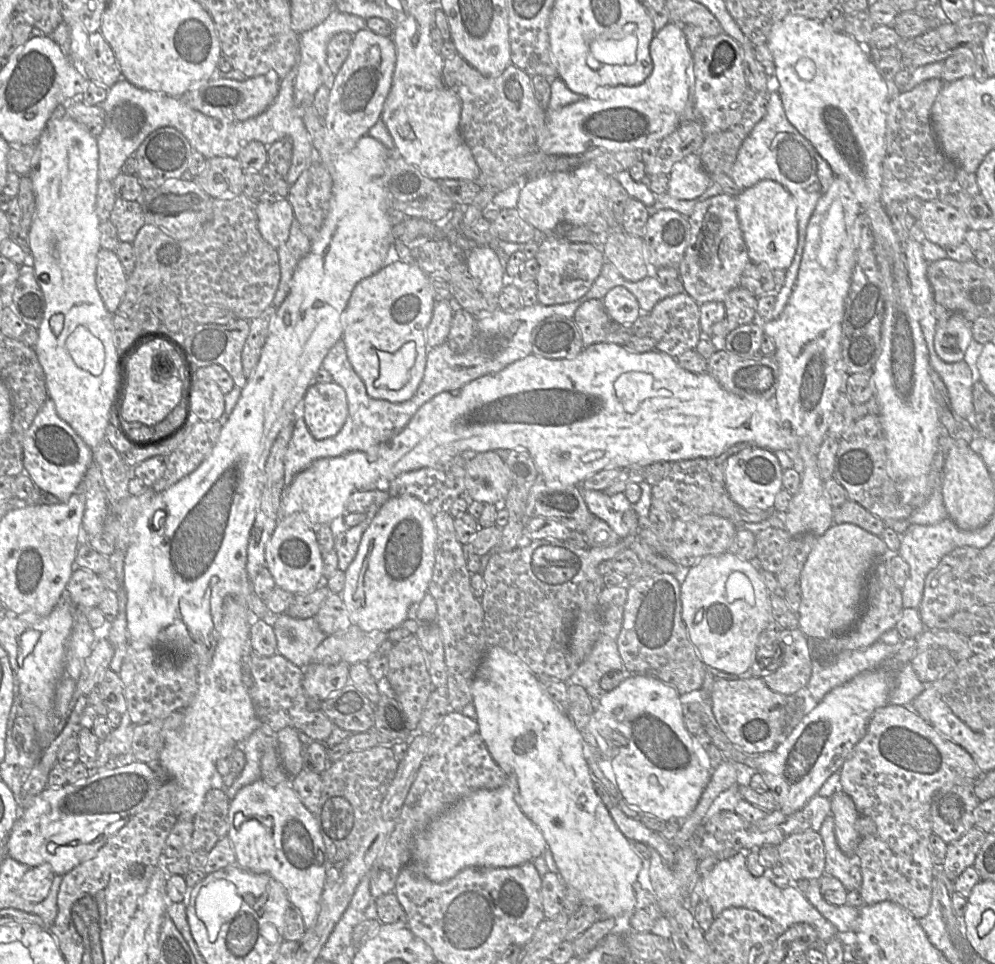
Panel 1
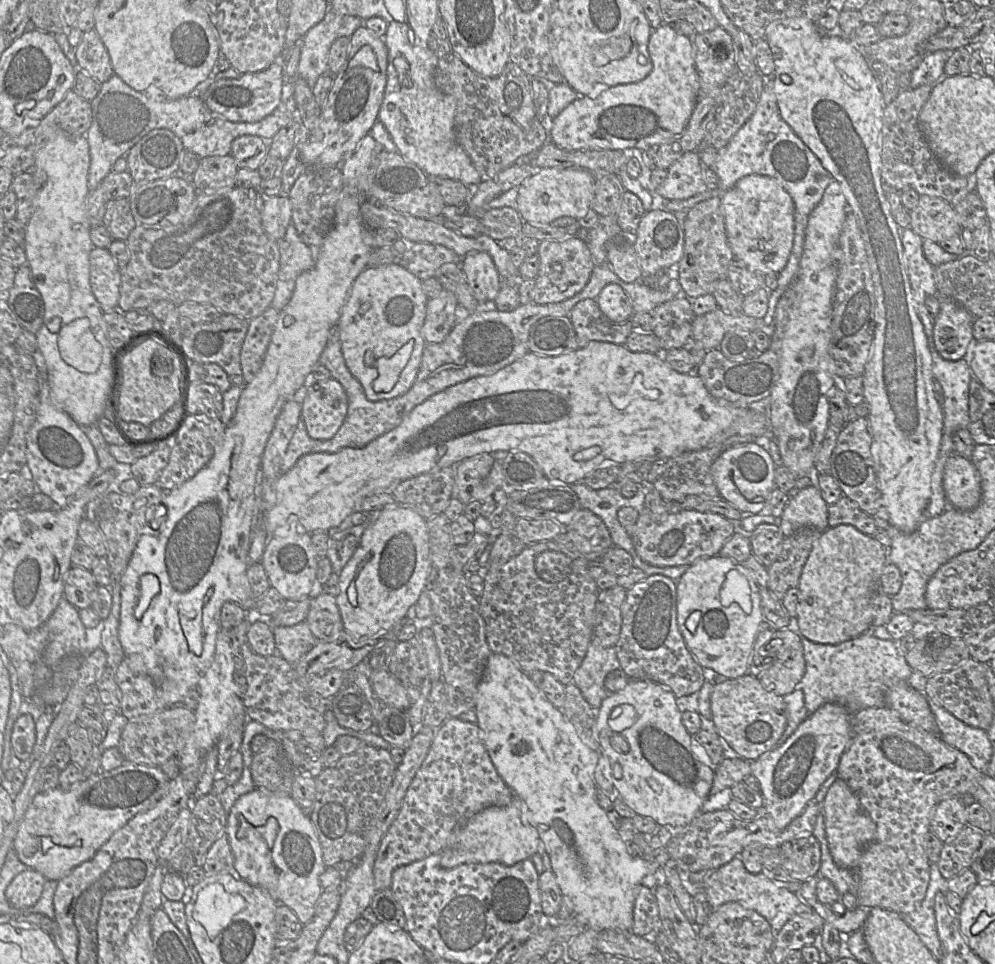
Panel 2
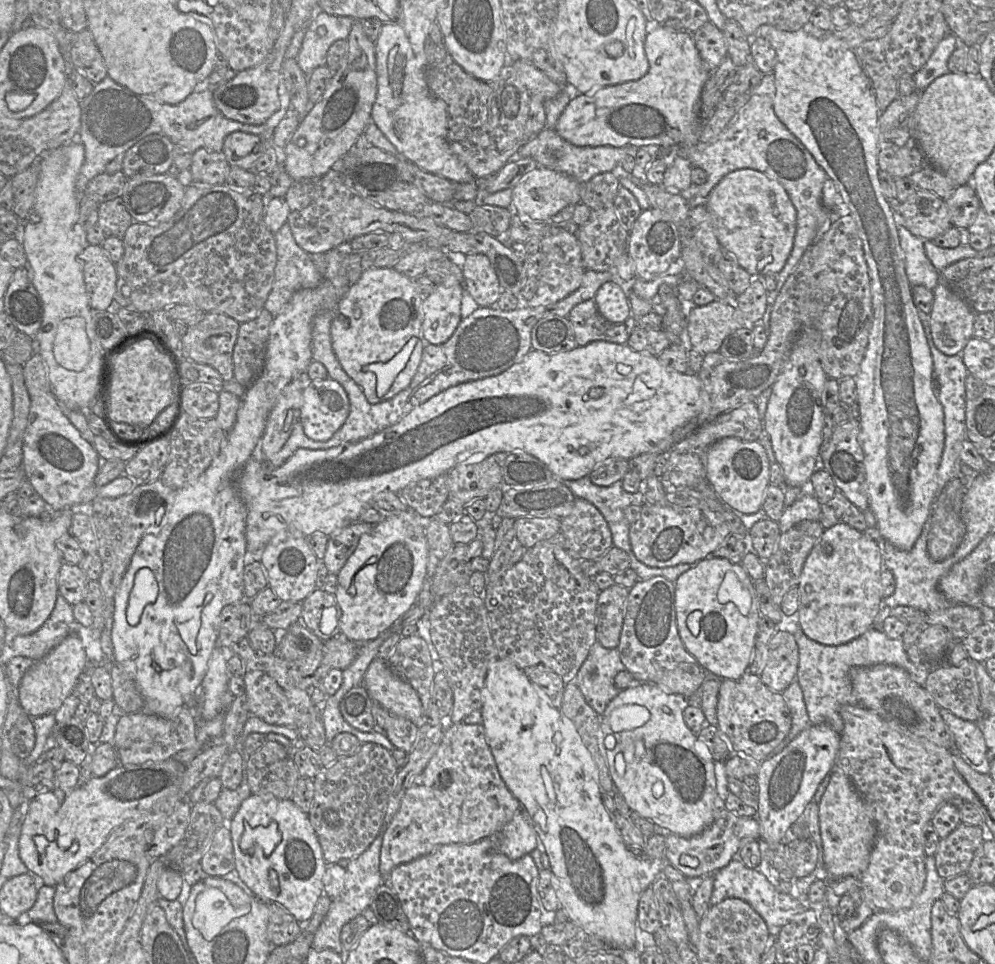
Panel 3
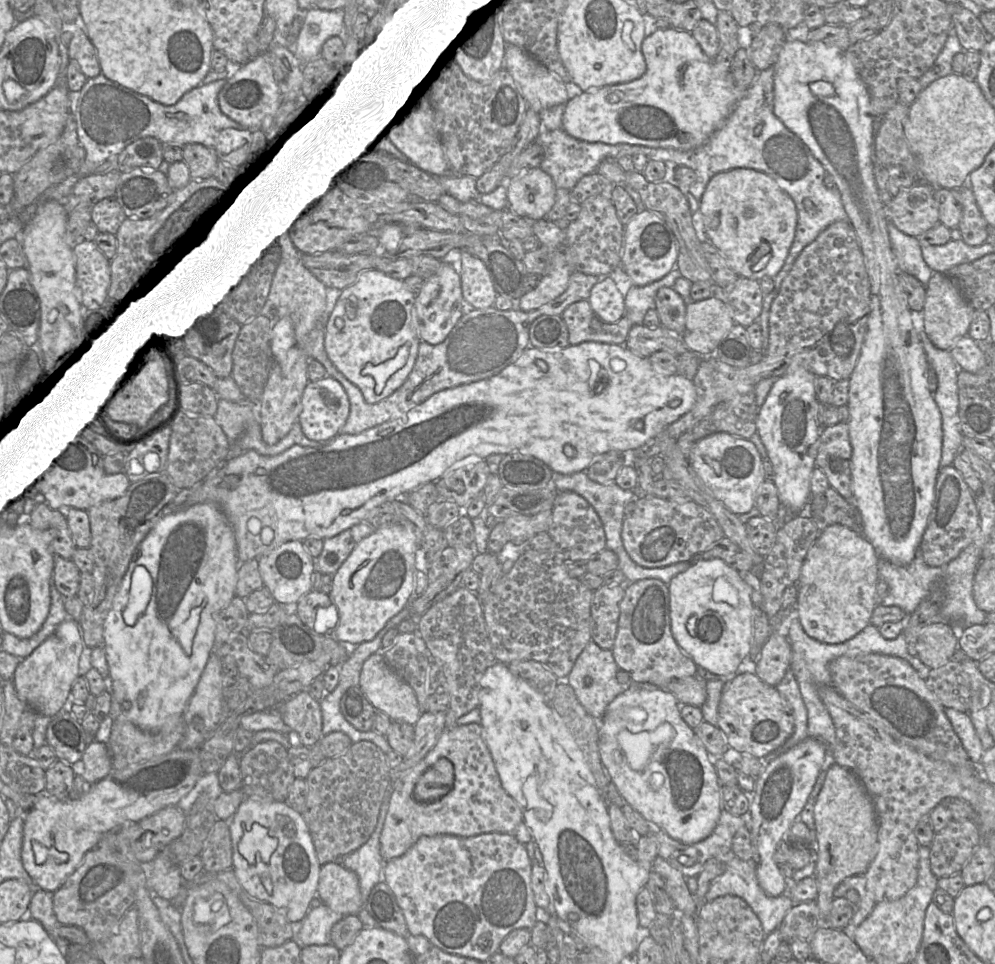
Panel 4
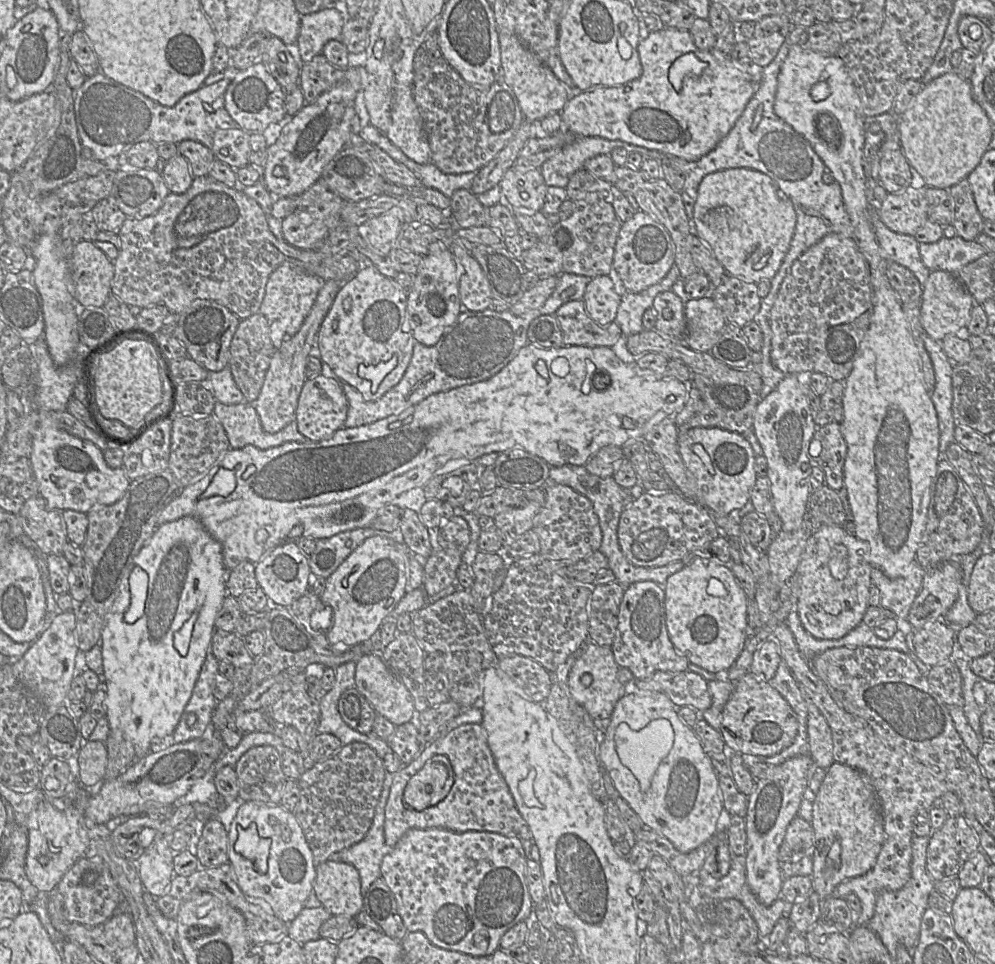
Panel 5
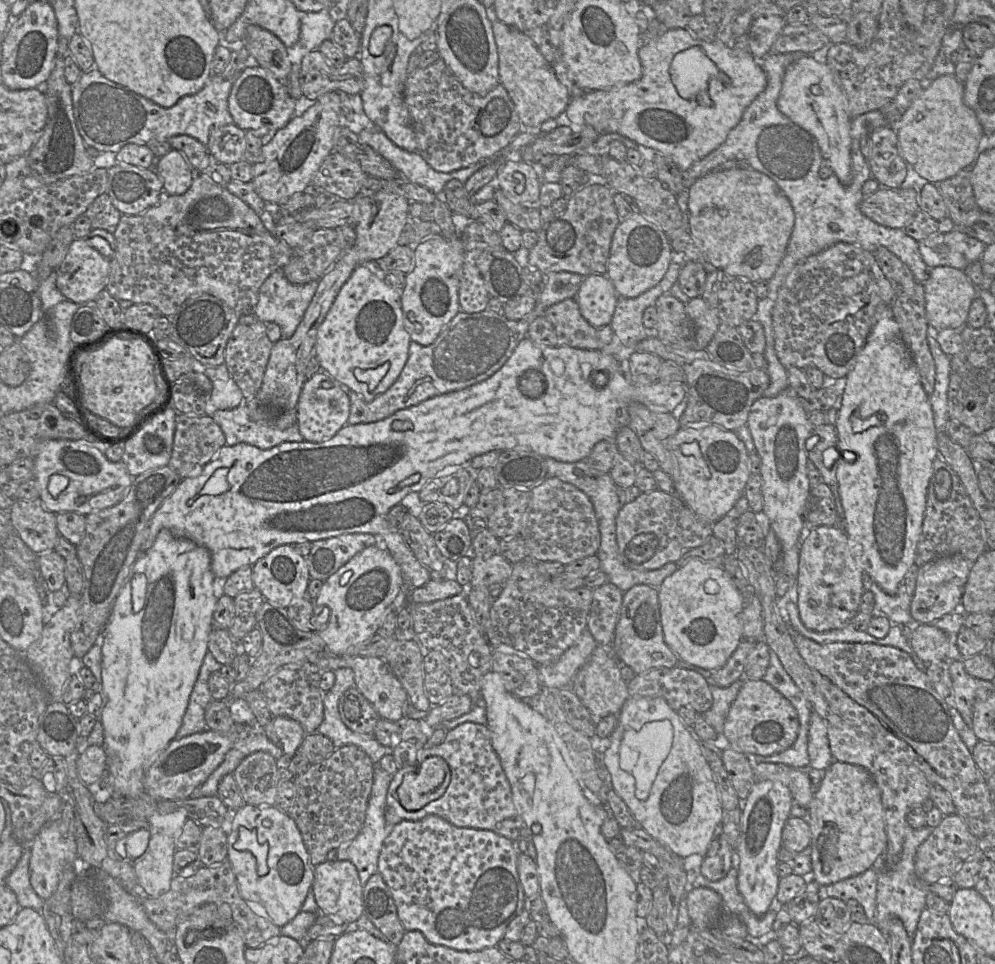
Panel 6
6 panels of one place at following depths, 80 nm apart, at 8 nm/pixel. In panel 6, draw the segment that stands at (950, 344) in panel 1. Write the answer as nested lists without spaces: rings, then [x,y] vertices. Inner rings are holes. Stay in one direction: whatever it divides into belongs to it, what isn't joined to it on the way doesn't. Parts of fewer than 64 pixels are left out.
[[[936,267],[929,270],[924,285],[926,318],[930,328],[939,332],[945,329],[961,330],[967,325],[972,302],[978,298],[977,288],[962,270],[951,267]]]

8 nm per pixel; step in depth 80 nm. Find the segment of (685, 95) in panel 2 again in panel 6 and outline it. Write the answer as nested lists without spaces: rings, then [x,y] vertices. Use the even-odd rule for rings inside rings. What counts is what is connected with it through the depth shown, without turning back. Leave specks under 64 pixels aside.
[[[688,28],[664,29],[654,40],[643,41],[639,58],[642,65],[639,80],[610,89],[588,91],[580,97],[571,98],[565,110],[566,121],[592,126],[599,135],[617,133],[625,136],[669,157],[682,172],[726,140],[747,107],[767,86],[766,73],[760,61],[750,52],[729,47],[717,39],[702,41]],[[692,46],[700,46],[717,68],[730,78],[729,84],[718,78],[709,81],[707,93],[712,101],[711,106],[700,105],[695,99],[683,99],[670,77],[673,57]]]

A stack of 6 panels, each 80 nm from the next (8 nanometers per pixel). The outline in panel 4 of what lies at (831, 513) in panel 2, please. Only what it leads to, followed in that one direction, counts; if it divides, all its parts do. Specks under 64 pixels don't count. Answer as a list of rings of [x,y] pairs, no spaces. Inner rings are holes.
[[[832,487],[810,497],[808,514],[819,531],[832,524],[841,524],[861,533],[861,517],[854,503],[846,500]]]

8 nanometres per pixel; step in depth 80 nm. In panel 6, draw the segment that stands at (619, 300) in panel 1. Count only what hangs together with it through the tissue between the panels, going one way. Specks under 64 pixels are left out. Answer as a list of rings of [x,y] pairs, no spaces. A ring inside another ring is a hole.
[[[603,274],[584,277],[574,297],[584,319],[594,327],[610,324],[619,295]]]

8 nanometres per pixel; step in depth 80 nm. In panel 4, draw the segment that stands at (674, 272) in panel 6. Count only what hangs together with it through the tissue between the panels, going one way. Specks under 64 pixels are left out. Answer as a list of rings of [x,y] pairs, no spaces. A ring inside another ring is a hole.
[[[674,268],[666,276],[646,286],[632,285],[625,296],[625,317],[629,319],[632,326],[642,324],[646,312],[655,308],[655,298],[658,290],[662,287],[674,287],[681,272]]]

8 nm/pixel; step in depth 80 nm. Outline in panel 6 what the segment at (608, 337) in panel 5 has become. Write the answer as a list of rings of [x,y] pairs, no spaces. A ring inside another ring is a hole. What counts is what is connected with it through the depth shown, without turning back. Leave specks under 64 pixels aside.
[[[574,298],[549,306],[544,316],[554,326],[559,346],[602,350],[614,338],[610,324],[604,327],[594,327],[589,324],[581,315]]]

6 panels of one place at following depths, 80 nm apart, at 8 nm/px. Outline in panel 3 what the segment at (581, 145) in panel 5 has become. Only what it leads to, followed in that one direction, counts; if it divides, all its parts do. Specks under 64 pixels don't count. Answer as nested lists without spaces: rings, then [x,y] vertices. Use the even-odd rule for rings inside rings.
[[[544,128],[536,137],[518,150],[515,159],[530,157],[538,163],[538,167],[561,172],[582,184],[600,173],[617,172],[618,174],[621,161],[626,156],[635,158],[638,150],[638,147],[575,146],[561,138],[554,128]]]

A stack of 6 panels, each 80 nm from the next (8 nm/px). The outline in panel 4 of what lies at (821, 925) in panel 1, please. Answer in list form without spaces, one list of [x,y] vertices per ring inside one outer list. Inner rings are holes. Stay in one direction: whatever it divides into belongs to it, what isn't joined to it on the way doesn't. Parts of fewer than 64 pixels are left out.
[[[733,855],[727,858],[725,871],[715,879],[706,893],[704,901],[710,902],[725,895],[734,895],[742,898],[759,918],[765,935],[777,929],[788,911],[795,905],[788,894],[782,894],[777,897],[768,895],[758,883],[755,862],[744,861]]]

